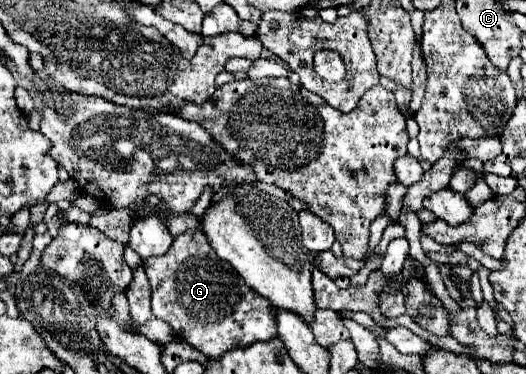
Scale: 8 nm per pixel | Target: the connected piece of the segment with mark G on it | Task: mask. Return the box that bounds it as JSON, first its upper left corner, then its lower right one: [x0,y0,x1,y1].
[144,230,276,358]

